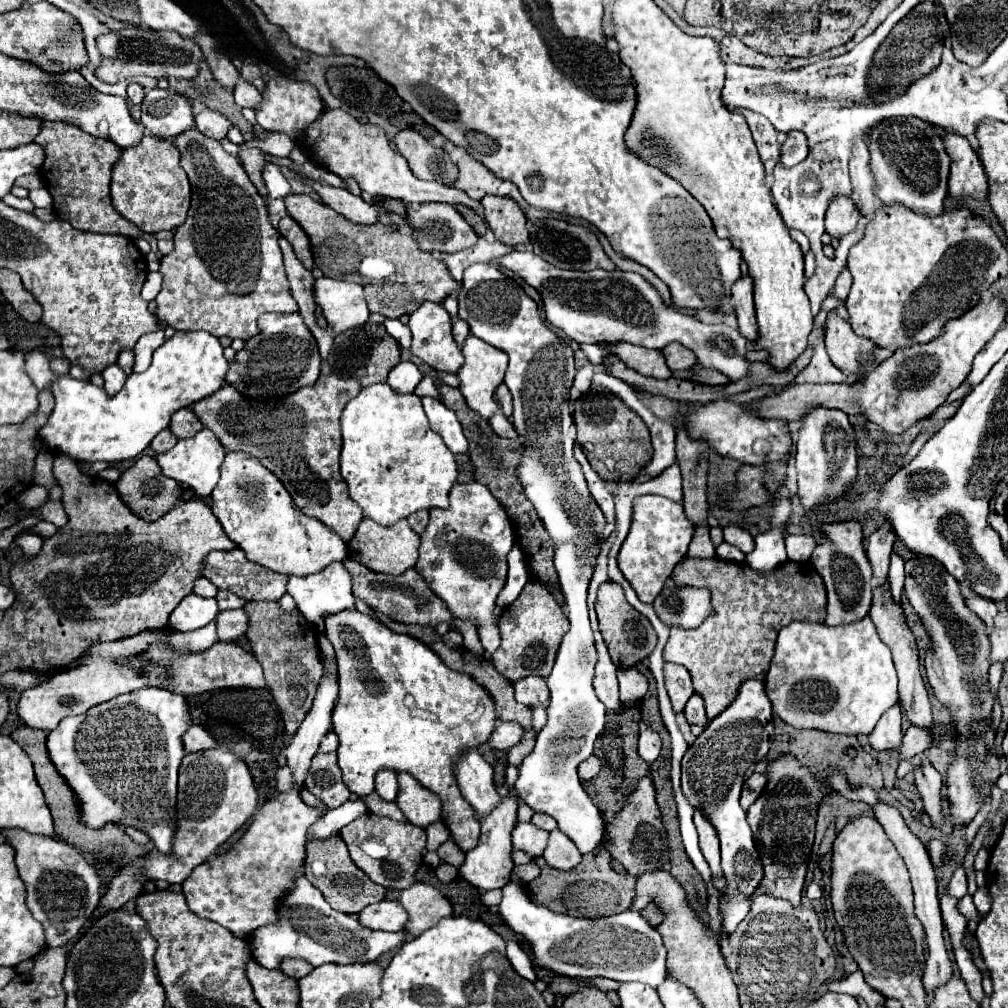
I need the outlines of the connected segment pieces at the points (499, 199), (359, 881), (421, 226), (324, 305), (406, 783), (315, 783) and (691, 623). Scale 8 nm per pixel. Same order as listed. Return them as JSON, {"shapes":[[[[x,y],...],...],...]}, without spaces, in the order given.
{"shapes":[[[[485,196],[481,204],[489,228],[501,242],[509,246],[529,242],[527,218],[515,200],[507,196]]],[[[331,834],[325,840],[309,840],[307,842],[307,862],[305,862],[307,880],[321,890],[323,898],[331,904],[331,908],[343,914],[359,914],[365,906],[373,902],[381,902],[385,898],[385,888],[377,886],[363,874],[349,856],[349,850],[339,834]]],[[[435,202],[419,204],[419,206],[407,204],[405,220],[411,224],[413,238],[417,240],[419,248],[425,252],[459,252],[459,250],[471,248],[479,240],[473,228],[463,220],[463,216],[451,204],[435,204]]],[[[321,276],[313,284],[313,294],[315,304],[323,310],[335,334],[357,328],[369,318],[369,308],[359,284]]],[[[399,772],[397,806],[403,810],[407,820],[419,828],[427,828],[441,818],[439,796],[423,788],[409,772]]],[[[317,754],[311,762],[309,774],[305,778],[305,788],[309,788],[327,808],[339,808],[349,800],[351,792],[341,780],[341,770],[337,766],[337,754]]],[[[667,580],[661,596],[653,602],[657,616],[669,624],[669,626],[683,626],[683,628],[695,628],[699,626],[707,616],[711,616],[711,594],[705,588],[679,588],[673,584],[673,580]]]]}

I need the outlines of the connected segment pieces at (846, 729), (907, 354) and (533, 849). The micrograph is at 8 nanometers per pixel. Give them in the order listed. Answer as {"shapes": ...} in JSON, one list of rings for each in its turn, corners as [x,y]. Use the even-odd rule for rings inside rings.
{"shapes":[[[[869,616],[841,626],[809,620],[787,624],[777,636],[765,690],[785,724],[831,734],[869,734],[881,714],[899,702],[891,650],[877,636]]],[[[991,298],[989,302],[979,302],[977,306],[973,306],[969,312],[965,312],[957,320],[949,320],[949,324],[945,324],[945,332],[937,340],[931,340],[929,344],[915,344],[911,348],[899,348],[893,356],[889,356],[877,368],[873,368],[863,378],[863,382],[859,382],[859,384],[853,384],[853,386],[847,386],[847,384],[801,384],[801,386],[785,388],[783,392],[775,394],[775,396],[755,400],[755,402],[749,404],[749,408],[753,412],[757,412],[761,418],[767,418],[767,420],[783,420],[785,424],[799,422],[801,416],[805,416],[805,412],[809,408],[819,408],[819,406],[823,406],[823,408],[839,408],[839,410],[843,410],[849,416],[861,412],[863,416],[867,416],[871,422],[875,422],[887,434],[903,434],[905,430],[909,430],[919,420],[929,418],[947,400],[949,392],[955,390],[955,388],[959,388],[959,384],[971,372],[973,358],[977,356],[977,352],[981,352],[981,348],[1001,328],[1005,316],[1007,316],[1007,304],[1005,304],[1005,300]]],[[[519,822],[515,826],[515,830],[513,830],[513,848],[515,850],[523,850],[523,852],[531,854],[533,858],[537,858],[545,850],[547,838],[549,838],[547,830],[541,830],[531,822],[529,824]]]]}

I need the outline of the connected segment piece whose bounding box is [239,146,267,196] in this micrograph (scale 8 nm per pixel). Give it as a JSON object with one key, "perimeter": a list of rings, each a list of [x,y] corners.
{"perimeter":[[[243,146],[239,150],[239,158],[241,158],[241,164],[243,164],[245,172],[249,174],[251,182],[257,186],[259,194],[261,196],[267,196],[267,188],[265,188],[265,182],[263,182],[263,166],[267,164],[265,154],[261,150],[257,150],[257,148]]]}

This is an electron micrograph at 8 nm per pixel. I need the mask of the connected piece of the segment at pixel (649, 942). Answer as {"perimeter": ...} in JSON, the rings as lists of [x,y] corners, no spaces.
{"perimeter":[[[509,882],[503,888],[499,914],[517,934],[531,942],[537,964],[557,974],[571,978],[601,976],[617,982],[643,982],[653,988],[666,979],[667,950],[663,938],[637,910],[625,910],[603,918],[573,918],[533,904],[519,884]]]}

